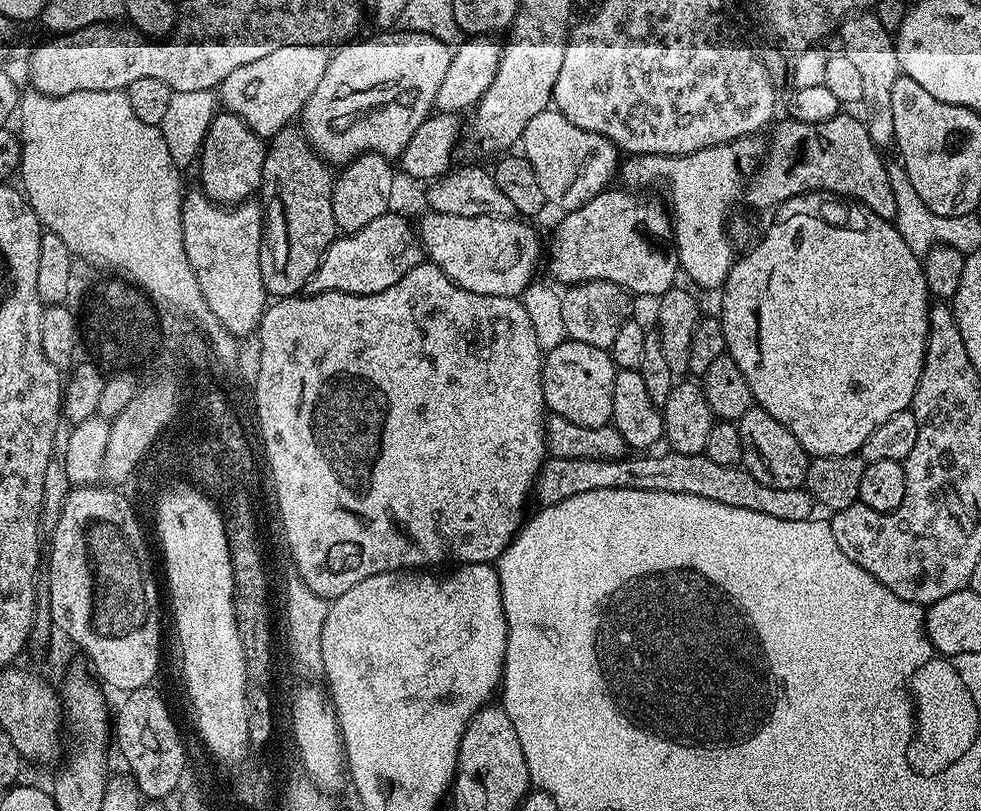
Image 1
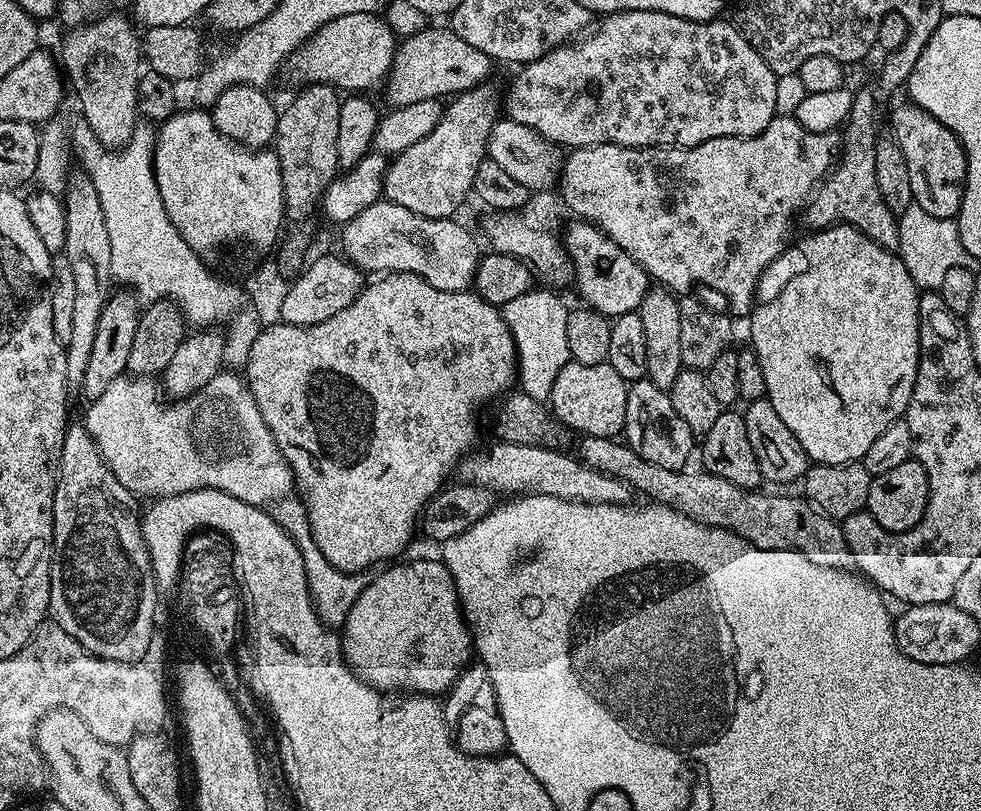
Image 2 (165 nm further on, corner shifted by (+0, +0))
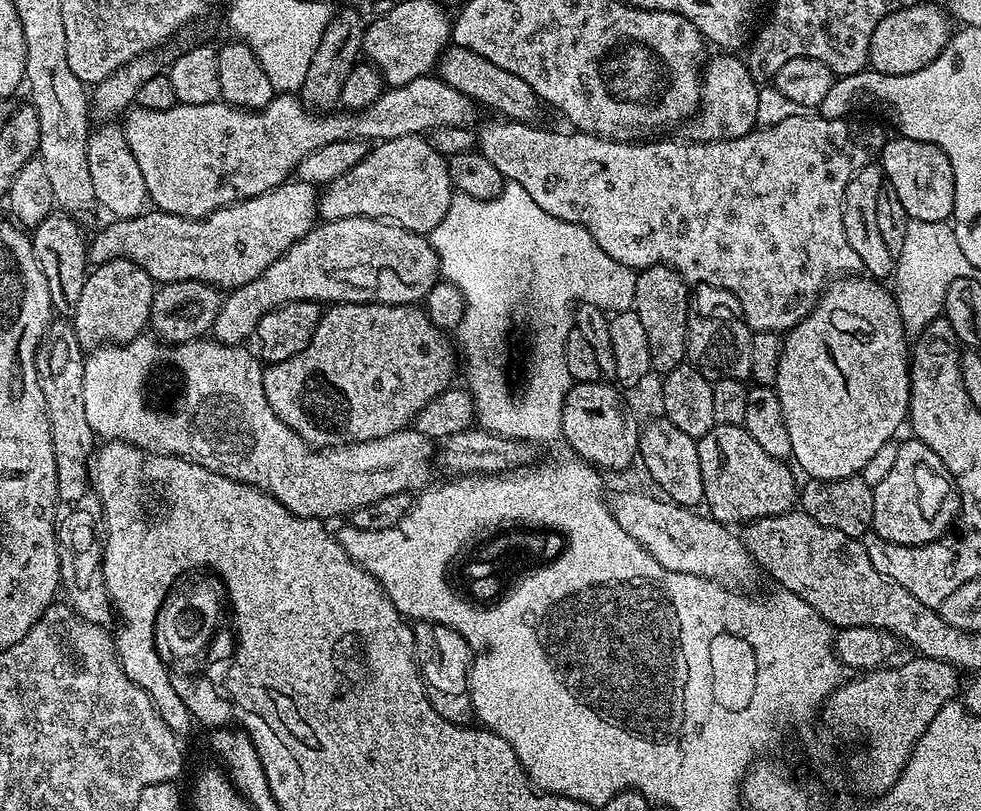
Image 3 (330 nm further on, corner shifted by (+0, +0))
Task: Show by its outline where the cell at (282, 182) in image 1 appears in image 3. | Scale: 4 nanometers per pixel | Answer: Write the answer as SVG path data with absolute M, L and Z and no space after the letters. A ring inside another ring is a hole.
M352 8L333 11L330 22L322 34L322 42L318 42L318 50L314 50L314 58L310 58L310 66L306 66L306 78L298 93L298 99L309 110L332 110L340 103L342 82L346 82L346 74L362 56L364 45L363 20Z

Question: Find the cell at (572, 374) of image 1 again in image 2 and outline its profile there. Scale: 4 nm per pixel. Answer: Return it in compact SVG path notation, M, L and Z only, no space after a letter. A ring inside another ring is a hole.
M569 362L558 370L558 378L554 378L552 395L550 397L550 411L565 429L580 432L585 436L619 437L624 431L626 422L626 394L629 381L614 370L608 363L586 366Z

